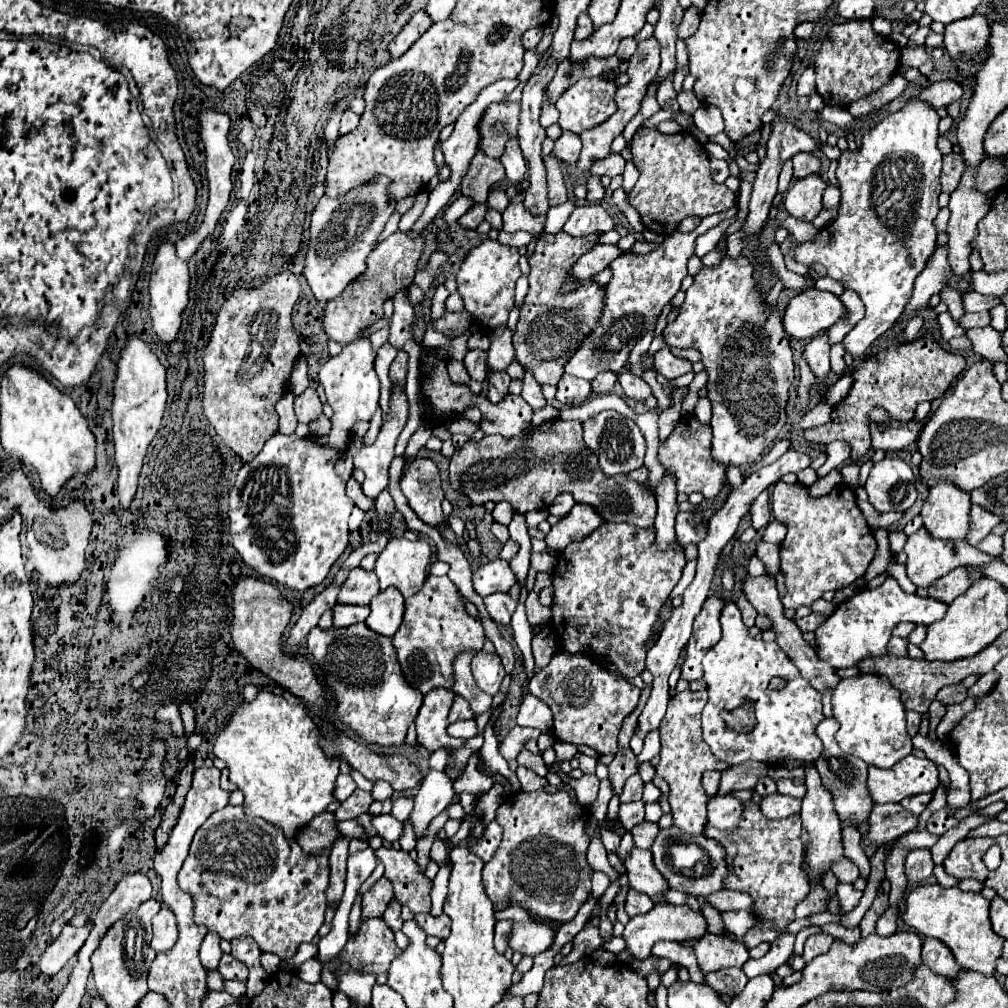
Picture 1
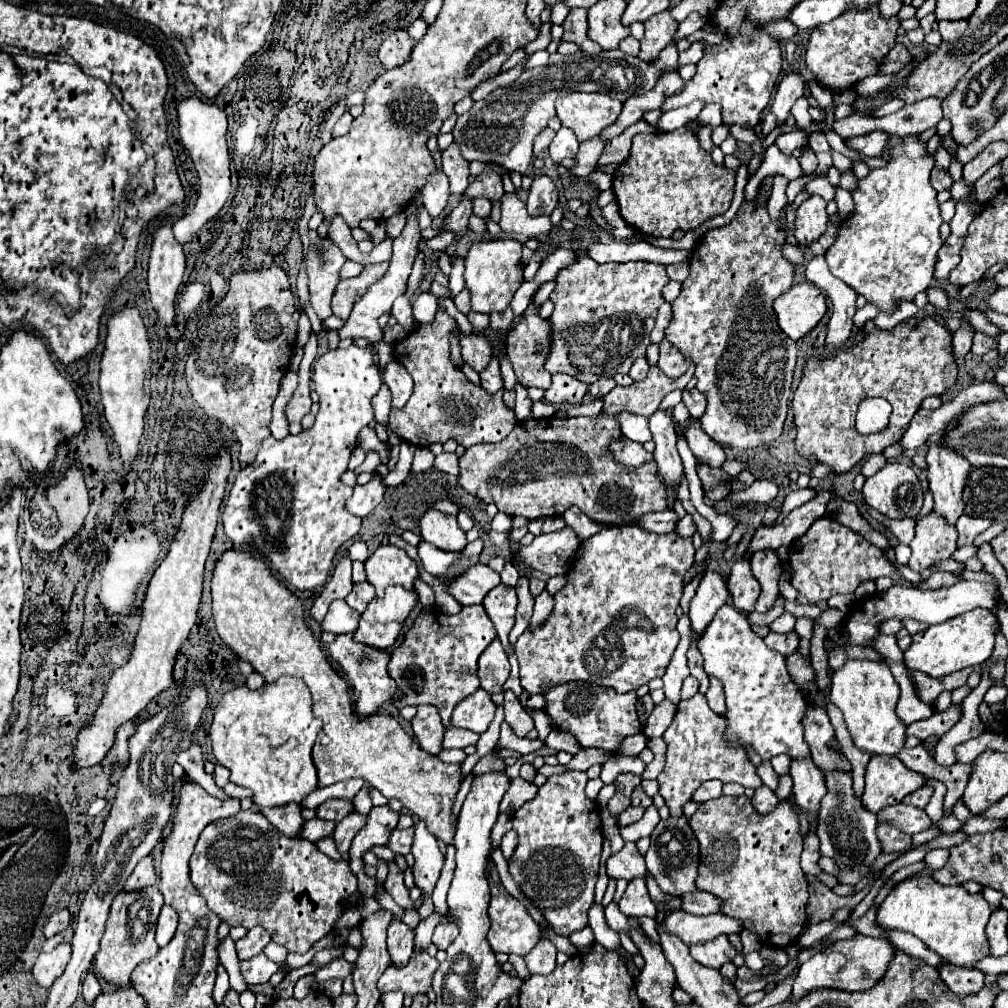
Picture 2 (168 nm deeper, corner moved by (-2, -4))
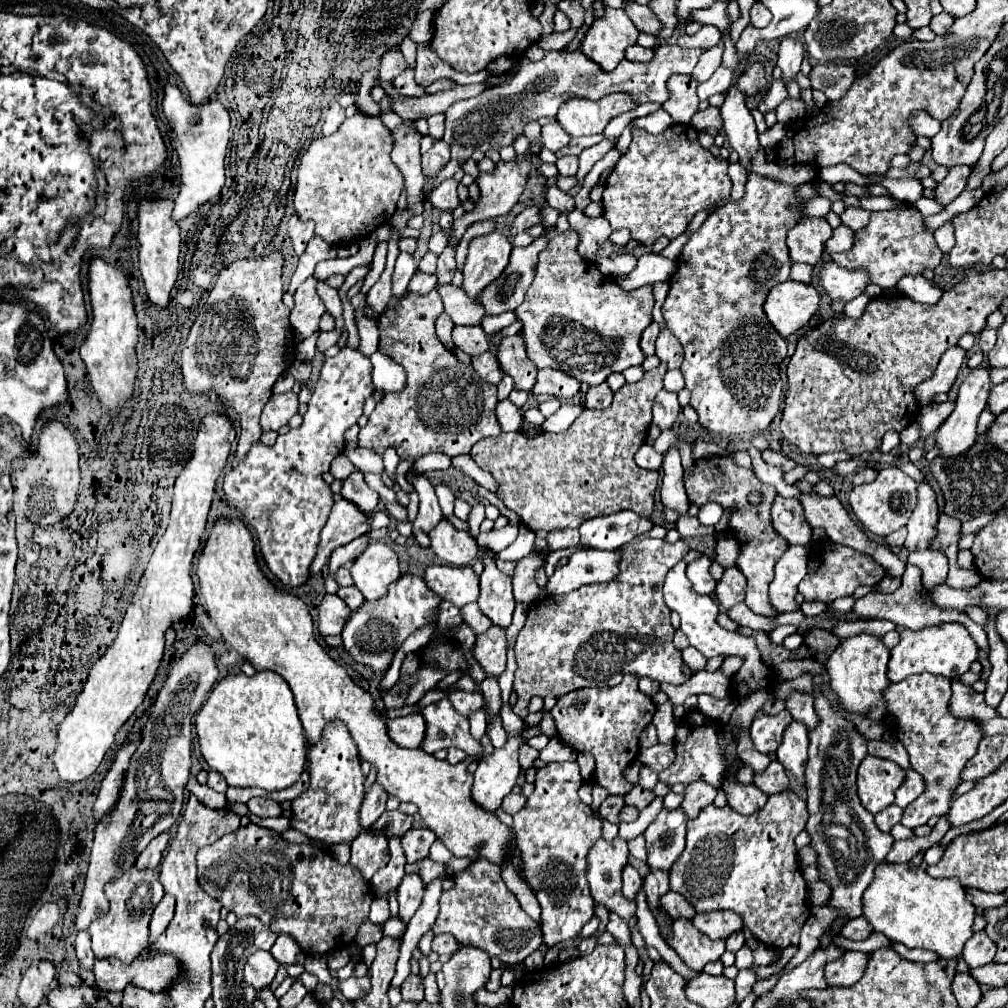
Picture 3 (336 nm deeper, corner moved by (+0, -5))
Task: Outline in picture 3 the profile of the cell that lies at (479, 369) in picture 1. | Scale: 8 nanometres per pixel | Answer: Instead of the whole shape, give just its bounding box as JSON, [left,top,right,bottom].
[453,326,489,356]

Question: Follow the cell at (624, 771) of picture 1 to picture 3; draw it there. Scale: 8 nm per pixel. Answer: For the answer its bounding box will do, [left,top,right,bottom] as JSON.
[599,796,625,824]

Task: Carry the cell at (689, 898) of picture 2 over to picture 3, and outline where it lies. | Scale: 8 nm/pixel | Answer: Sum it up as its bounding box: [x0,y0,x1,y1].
[663,892,695,918]

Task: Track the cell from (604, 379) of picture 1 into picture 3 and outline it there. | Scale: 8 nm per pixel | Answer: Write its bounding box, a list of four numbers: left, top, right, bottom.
[585,382,613,410]

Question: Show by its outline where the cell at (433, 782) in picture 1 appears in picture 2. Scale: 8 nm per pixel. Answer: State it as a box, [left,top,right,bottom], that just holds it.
[411,821,445,895]

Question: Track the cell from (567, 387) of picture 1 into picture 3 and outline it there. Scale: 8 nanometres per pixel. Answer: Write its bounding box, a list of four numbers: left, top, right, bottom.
[533,368,579,398]

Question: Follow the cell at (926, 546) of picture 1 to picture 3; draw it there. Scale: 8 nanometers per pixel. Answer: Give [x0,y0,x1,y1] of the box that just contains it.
[905,480,939,550]

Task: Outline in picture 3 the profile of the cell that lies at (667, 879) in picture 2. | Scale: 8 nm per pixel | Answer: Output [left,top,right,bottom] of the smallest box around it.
[645,808,687,870]

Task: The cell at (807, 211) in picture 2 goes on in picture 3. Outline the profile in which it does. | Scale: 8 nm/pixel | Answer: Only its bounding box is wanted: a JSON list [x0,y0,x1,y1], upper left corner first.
[787,218,833,266]

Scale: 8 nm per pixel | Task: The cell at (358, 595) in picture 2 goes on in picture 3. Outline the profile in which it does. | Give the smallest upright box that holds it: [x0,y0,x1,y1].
[337,586,365,610]

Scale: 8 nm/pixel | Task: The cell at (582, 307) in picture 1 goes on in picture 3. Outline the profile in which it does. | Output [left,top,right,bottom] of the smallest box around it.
[497,334,537,392]

